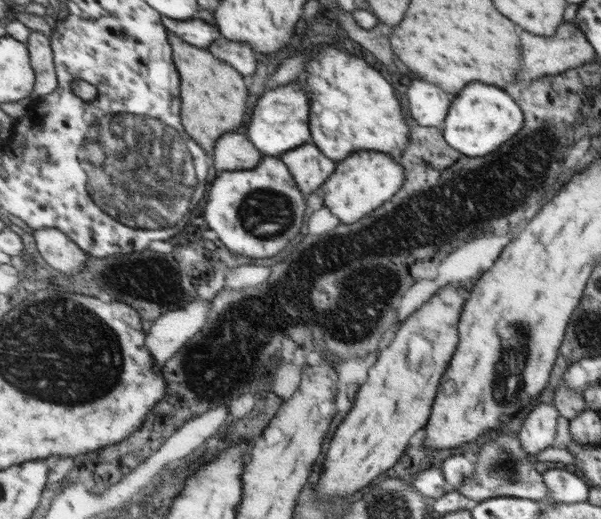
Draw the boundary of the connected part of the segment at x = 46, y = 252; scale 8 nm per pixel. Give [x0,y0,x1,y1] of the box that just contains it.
[34,230,86,273]

